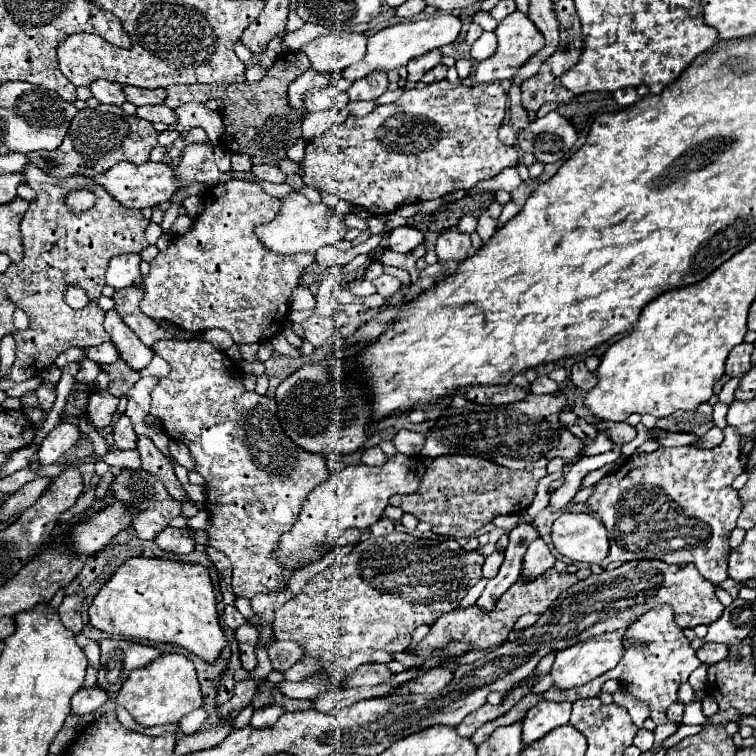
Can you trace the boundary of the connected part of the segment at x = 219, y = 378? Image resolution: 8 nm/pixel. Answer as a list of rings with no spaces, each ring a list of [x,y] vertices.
[[[168,339],[156,341],[152,351],[166,359],[172,371],[154,387],[150,415],[160,419],[168,437],[186,443],[194,459],[194,469],[206,479],[206,509],[210,511],[212,519],[212,527],[208,529],[208,545],[222,551],[232,561],[234,595],[252,599],[258,593],[282,591],[292,575],[292,569],[280,565],[276,559],[276,547],[280,537],[296,523],[300,507],[308,497],[306,493],[316,487],[316,477],[330,475],[326,459],[322,455],[312,455],[310,451],[296,447],[296,443],[284,435],[276,411],[276,401],[266,395],[246,391],[242,385],[240,367],[228,359],[226,353],[216,351],[210,343],[196,339]]]

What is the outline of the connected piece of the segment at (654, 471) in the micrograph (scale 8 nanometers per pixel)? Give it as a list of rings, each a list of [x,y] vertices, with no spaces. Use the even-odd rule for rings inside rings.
[[[732,425],[724,429],[724,441],[712,449],[700,449],[694,445],[684,447],[658,447],[654,453],[634,453],[618,471],[598,481],[596,491],[590,495],[586,505],[596,511],[608,529],[610,553],[604,567],[610,561],[632,561],[632,559],[660,559],[666,563],[694,563],[696,569],[714,585],[728,579],[726,559],[730,553],[728,535],[736,527],[736,519],[742,511],[738,491],[732,489],[734,477],[744,471],[740,461],[740,435]]]

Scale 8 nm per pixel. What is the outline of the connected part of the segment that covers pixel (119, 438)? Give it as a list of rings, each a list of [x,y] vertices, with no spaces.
[[[120,415],[116,427],[114,427],[114,445],[122,451],[126,449],[136,449],[136,439],[138,439],[138,433],[134,431],[134,425],[132,421],[128,419],[128,415]]]

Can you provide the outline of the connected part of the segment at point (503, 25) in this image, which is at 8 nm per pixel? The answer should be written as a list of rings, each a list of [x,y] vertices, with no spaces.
[[[518,9],[512,15],[508,15],[504,21],[498,23],[496,37],[498,37],[498,47],[496,47],[494,55],[476,63],[474,77],[480,83],[496,83],[502,79],[512,79],[514,73],[518,71],[518,67],[522,67],[530,55],[534,55],[536,51],[540,51],[544,47],[544,37],[540,35],[538,27],[528,19],[528,15],[524,15]]]

